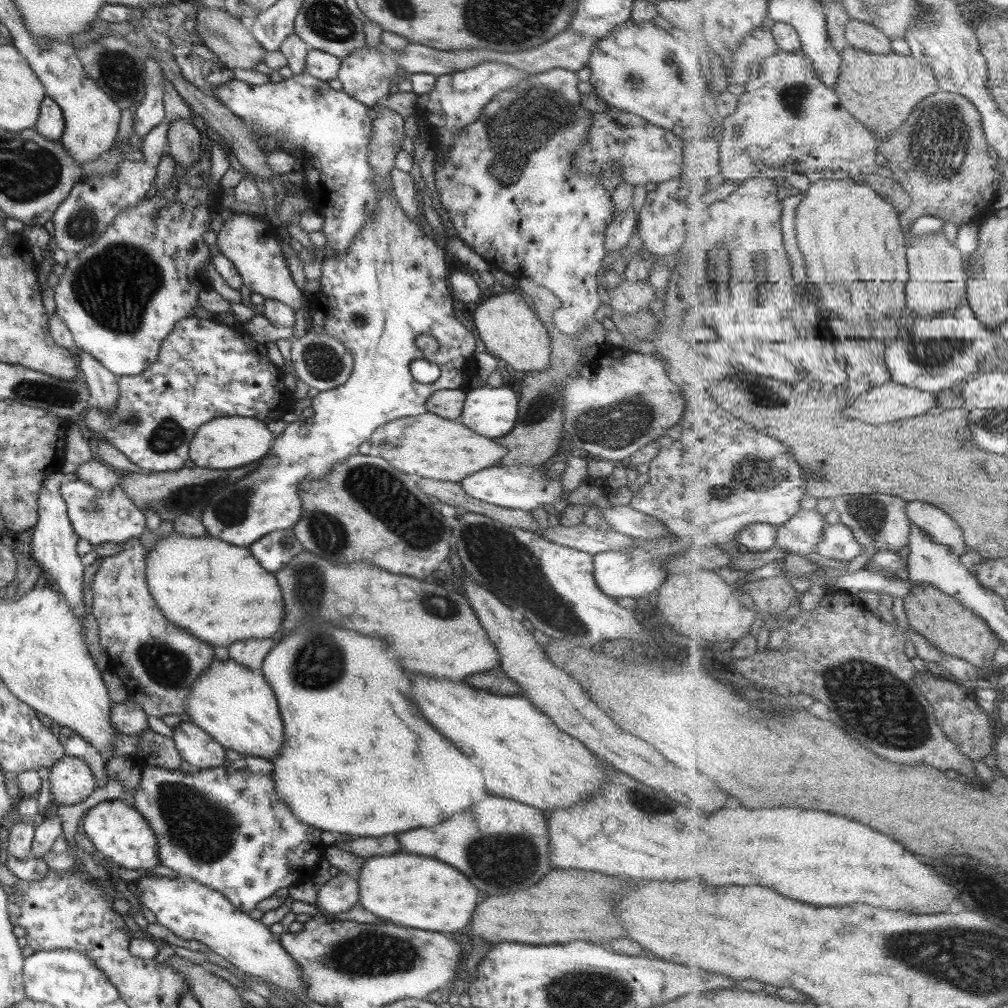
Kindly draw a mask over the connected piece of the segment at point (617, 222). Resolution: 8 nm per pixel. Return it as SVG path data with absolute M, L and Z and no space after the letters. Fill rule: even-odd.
M628 206L623 212L618 212L607 224L603 237L605 252L624 251L629 239L636 232L636 217L633 215L632 206Z

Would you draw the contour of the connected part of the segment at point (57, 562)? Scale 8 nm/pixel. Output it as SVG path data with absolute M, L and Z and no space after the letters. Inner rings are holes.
M60 472L49 474L41 481L41 488L37 494L37 523L33 527L31 536L30 556L32 557L31 563L42 569L42 574L50 580L52 587L63 595L67 604L70 604L70 608L74 610L75 618L83 624L82 574L84 567L76 554L75 542L78 536L72 530L66 514L66 506L59 494L59 488L64 481Z

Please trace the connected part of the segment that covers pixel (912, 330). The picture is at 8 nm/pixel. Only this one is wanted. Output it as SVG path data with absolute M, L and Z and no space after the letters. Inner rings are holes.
M962 304L952 314L939 319L915 318L909 324L909 335L897 340L887 348L885 362L892 380L905 386L918 388L925 392L939 392L951 388L953 384L964 384L987 354L1005 350L1005 340L992 327L981 322L969 304Z

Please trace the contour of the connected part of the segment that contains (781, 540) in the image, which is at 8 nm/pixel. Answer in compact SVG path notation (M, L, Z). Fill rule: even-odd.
M802 509L789 523L777 527L776 541L788 553L817 553L816 546L822 541L827 526L825 516L817 509Z

